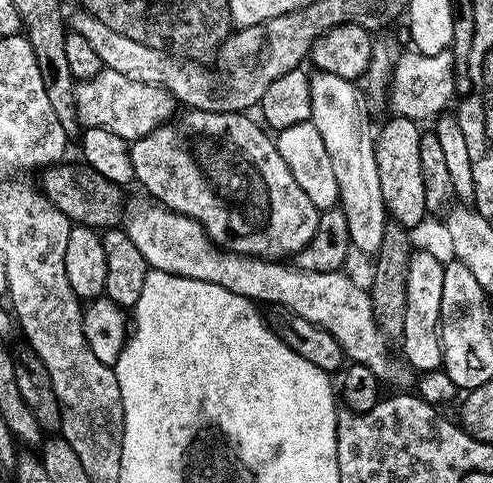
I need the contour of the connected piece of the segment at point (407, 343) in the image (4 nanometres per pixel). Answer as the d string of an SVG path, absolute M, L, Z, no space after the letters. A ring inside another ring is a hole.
M415 249L408 264L408 294L404 304L404 330L400 341L401 357L415 372L442 369L440 299L444 288L444 262L430 250Z

